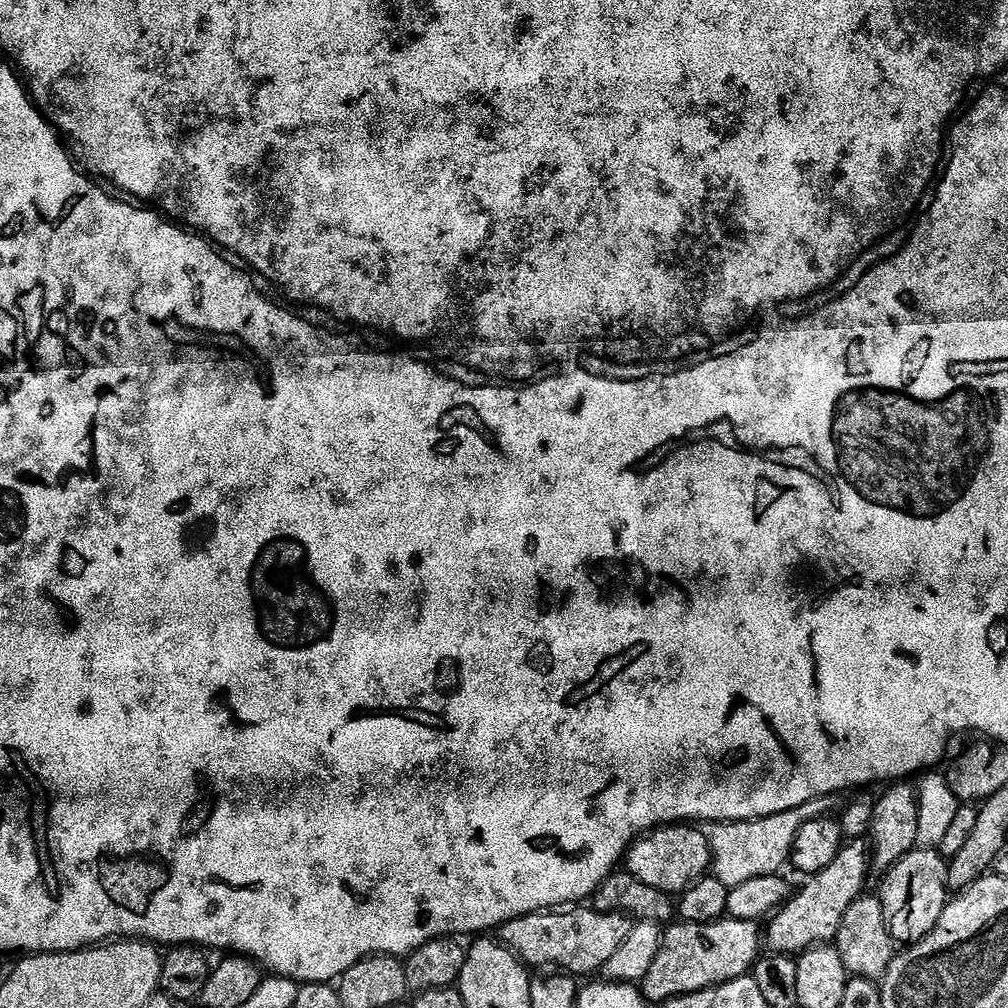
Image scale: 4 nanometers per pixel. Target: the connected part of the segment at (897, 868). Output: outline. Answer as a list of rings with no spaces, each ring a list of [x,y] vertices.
[[[917,846],[883,873],[884,885],[878,889],[878,895],[886,914],[888,933],[897,945],[916,944],[926,938],[926,934],[934,930],[938,918],[942,918],[950,899],[948,865],[949,861],[935,847]]]

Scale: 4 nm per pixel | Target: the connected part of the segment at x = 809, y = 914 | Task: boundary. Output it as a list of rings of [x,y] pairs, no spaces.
[[[864,838],[847,841],[834,862],[830,862],[826,870],[807,877],[800,893],[797,896],[795,893],[767,921],[767,947],[769,944],[772,952],[783,952],[785,956],[795,957],[807,948],[835,941],[838,926],[842,926],[842,918],[846,910],[850,910],[850,902],[854,902],[865,891],[864,883],[868,880],[868,872],[870,873],[869,841]]]

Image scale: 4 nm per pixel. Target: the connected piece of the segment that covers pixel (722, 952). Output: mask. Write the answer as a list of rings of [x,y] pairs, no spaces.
[[[725,918],[713,924],[676,922],[665,927],[663,933],[658,958],[654,958],[642,981],[644,997],[656,1006],[749,975],[762,955],[762,928],[754,920]]]

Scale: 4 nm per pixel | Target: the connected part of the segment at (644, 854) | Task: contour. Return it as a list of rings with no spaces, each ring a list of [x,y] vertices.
[[[681,822],[671,826],[661,826],[643,836],[633,843],[626,853],[627,871],[634,874],[634,878],[642,878],[646,886],[654,886],[654,890],[662,890],[669,894],[679,894],[702,877],[709,875],[712,866],[712,851],[708,845],[708,839],[704,837],[699,827],[689,826]]]

